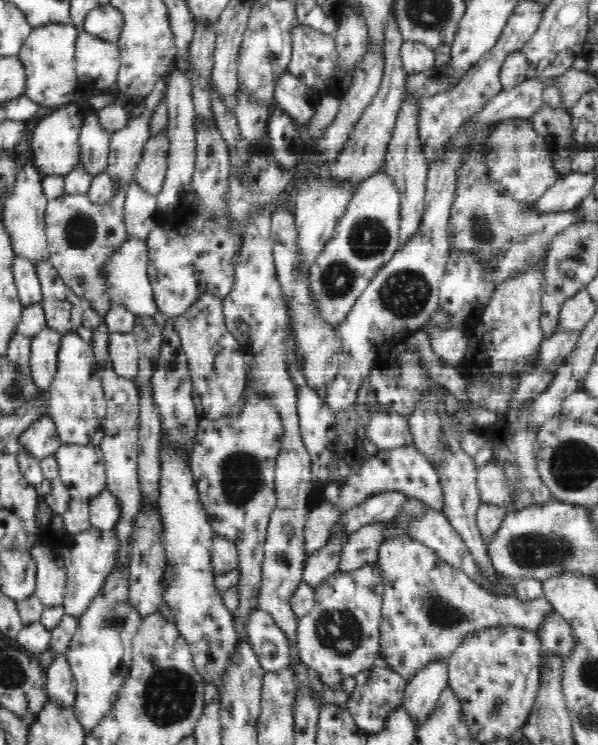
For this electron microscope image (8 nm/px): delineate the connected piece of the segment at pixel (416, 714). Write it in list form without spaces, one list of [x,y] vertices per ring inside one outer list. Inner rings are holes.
[[[434,660],[406,681],[403,707],[418,728],[433,714],[441,692],[448,687],[446,660]]]

